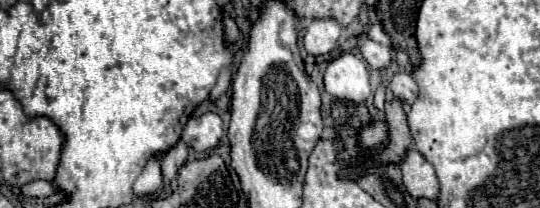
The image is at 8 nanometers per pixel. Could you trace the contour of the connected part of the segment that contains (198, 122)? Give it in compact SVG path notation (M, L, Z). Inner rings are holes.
M203 113L201 117L191 117L183 129L183 143L195 151L215 149L223 135L223 121L217 113Z

